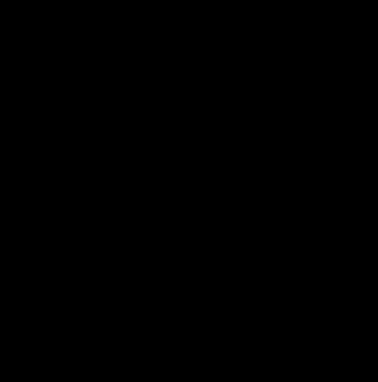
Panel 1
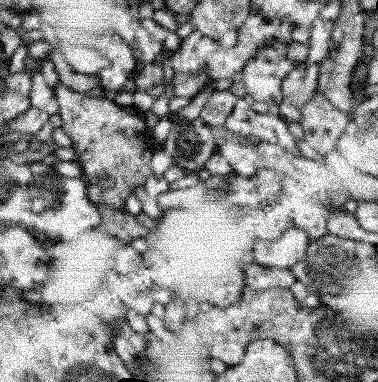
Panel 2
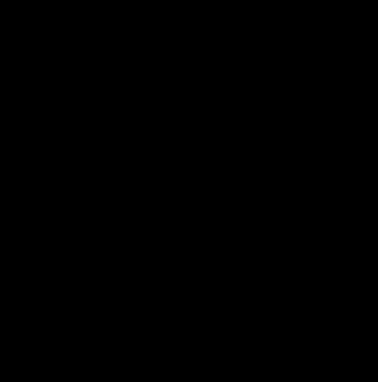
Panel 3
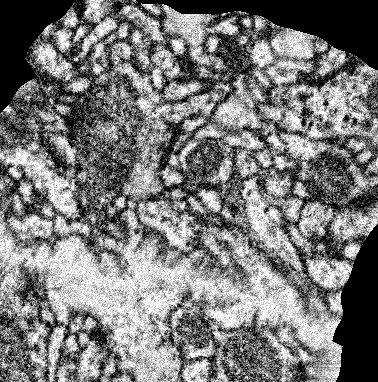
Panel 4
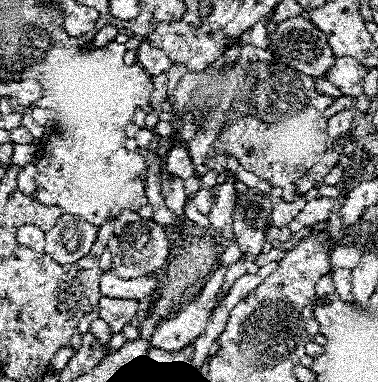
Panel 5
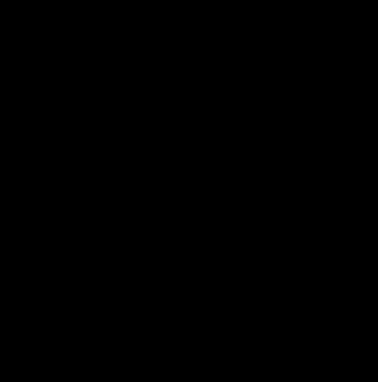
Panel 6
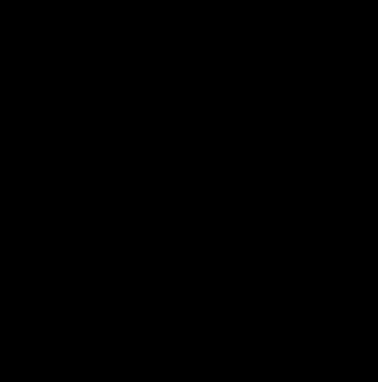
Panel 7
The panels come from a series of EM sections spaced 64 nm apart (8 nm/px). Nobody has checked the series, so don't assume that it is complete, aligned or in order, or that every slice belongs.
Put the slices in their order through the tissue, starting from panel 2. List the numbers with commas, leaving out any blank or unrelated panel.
2, 4, 5

